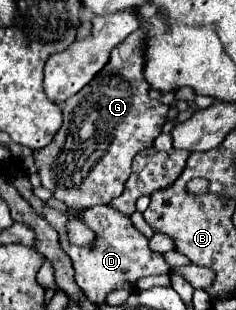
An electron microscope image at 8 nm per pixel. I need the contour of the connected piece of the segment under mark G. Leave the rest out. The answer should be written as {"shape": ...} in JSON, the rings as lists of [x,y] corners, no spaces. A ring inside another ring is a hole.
{"shape":[[[140,29],[128,35],[118,47],[114,47],[106,67],[82,91],[78,91],[64,103],[64,123],[56,133],[56,139],[48,147],[34,151],[34,159],[42,177],[42,187],[50,189],[56,199],[64,201],[70,207],[72,215],[78,215],[92,205],[108,205],[114,197],[122,195],[124,183],[130,177],[130,165],[134,155],[152,147],[154,139],[162,131],[162,125],[166,123],[170,107],[148,97],[150,85],[142,75],[144,69],[142,49],[144,31]]]}

